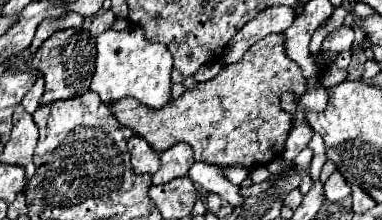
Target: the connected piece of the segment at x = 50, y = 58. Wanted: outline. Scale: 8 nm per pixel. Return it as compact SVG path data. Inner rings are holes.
M89 21L87 27L63 29L51 35L33 55L33 69L43 73L45 77L45 93L41 97L43 105L87 93L91 85L91 75L95 71L95 37L89 33Z

